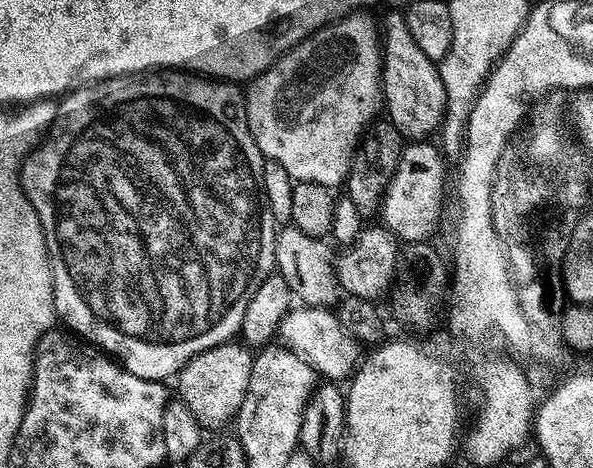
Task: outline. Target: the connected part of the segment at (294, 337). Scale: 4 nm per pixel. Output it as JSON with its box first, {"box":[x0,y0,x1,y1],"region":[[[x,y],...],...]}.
{"box":[278,305,362,384],"region":[[[297,305],[289,310],[288,315],[282,320],[278,338],[291,354],[310,364],[310,368],[315,370],[321,379],[340,384],[351,379],[361,361],[362,346],[344,331],[339,317],[330,311],[332,310],[322,306]]]}

